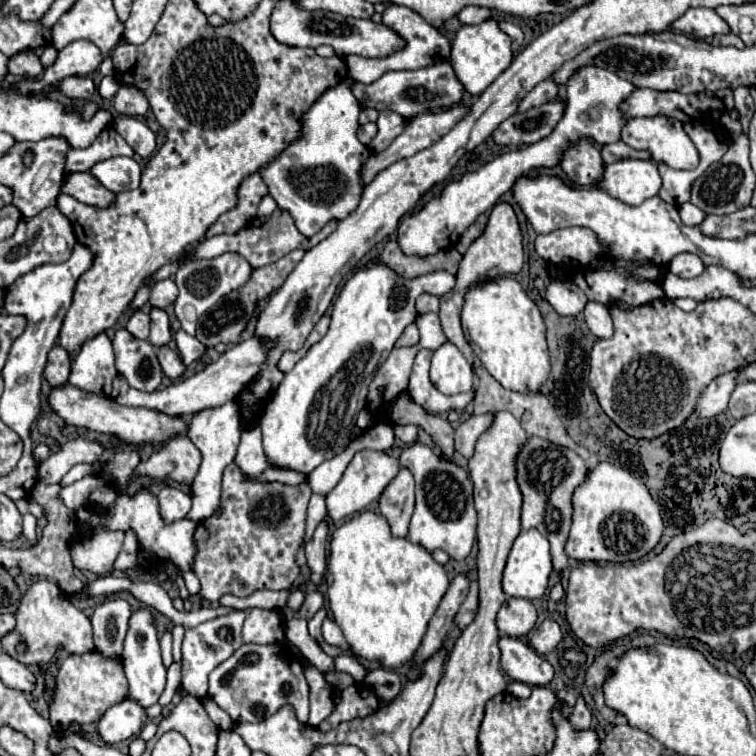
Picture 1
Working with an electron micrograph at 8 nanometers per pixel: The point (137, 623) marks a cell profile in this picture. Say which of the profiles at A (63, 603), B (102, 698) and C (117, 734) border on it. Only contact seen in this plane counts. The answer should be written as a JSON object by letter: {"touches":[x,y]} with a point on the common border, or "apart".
{"A":"apart","B":{"touches":[125,676]},"C":{"touches":[136,702]}}

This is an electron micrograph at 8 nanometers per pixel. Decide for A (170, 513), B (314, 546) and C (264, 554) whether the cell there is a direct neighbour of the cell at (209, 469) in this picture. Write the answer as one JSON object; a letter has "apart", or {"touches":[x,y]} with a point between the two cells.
{"A":{"touches":[190,505]},"B":"apart","C":{"touches":[220,493]}}

